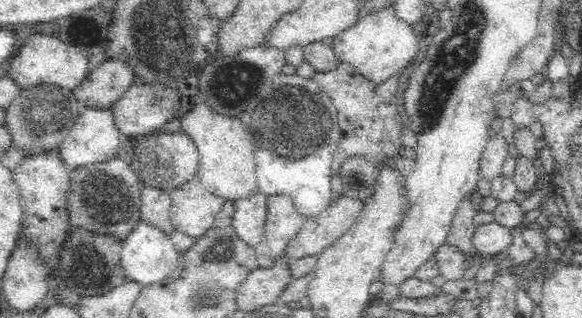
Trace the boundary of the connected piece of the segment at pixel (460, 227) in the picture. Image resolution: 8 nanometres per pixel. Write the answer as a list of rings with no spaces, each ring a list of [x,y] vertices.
[[[468,195],[460,202],[458,211],[452,219],[452,224],[445,241],[456,246],[464,254],[464,271],[476,261],[480,252],[474,247],[472,238],[476,233],[477,226],[473,223],[473,218],[477,211],[468,203]]]

